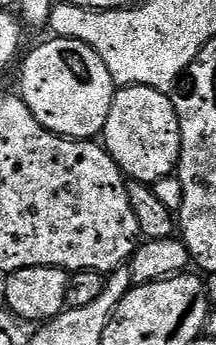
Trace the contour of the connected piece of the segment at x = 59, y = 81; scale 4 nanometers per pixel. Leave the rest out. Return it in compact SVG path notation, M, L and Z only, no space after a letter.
M49 38L49 43L40 43L28 56L23 56L20 67L20 88L18 94L24 103L34 113L34 117L47 131L53 131L55 135L61 135L63 139L95 140L103 132L106 125L106 117L110 117L110 105L114 101L118 84L110 77L110 69L82 41L73 39Z

